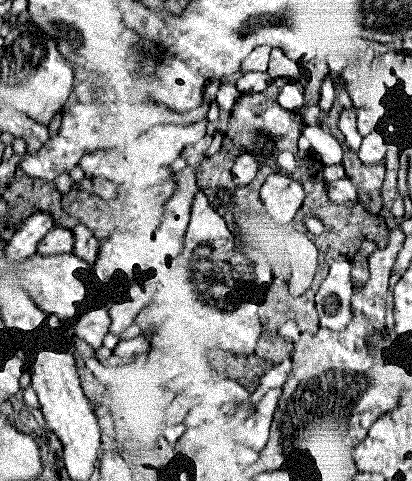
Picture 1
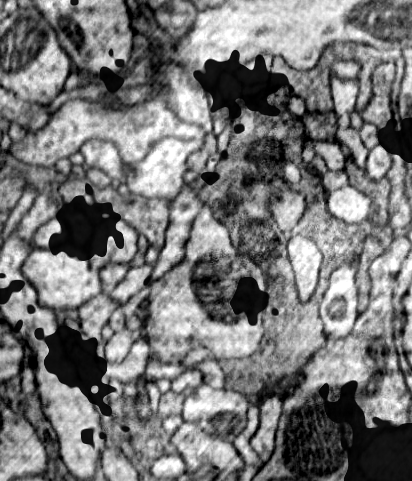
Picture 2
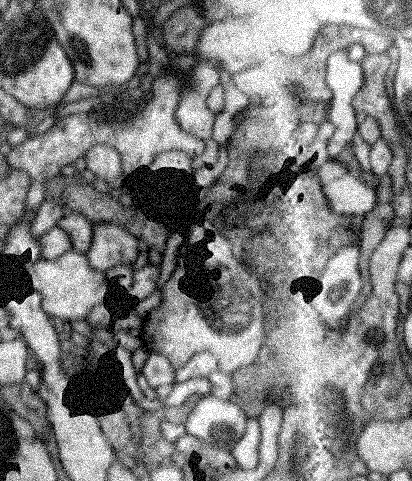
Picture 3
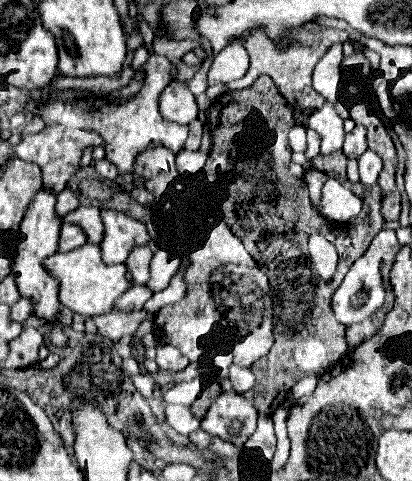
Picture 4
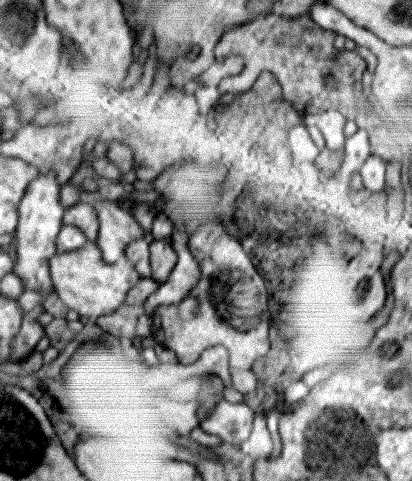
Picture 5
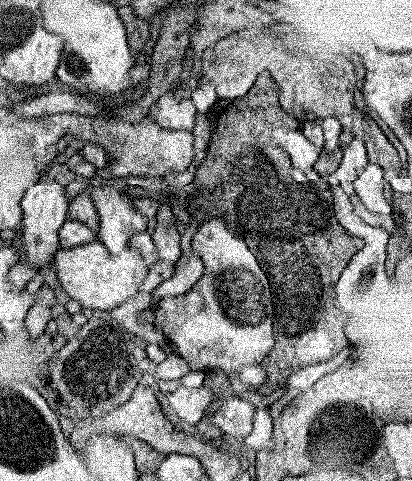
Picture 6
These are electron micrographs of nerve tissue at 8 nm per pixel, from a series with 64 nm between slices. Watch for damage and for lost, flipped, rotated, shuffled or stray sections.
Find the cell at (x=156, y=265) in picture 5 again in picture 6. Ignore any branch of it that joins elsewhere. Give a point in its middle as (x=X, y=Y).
(x=167, y=237)

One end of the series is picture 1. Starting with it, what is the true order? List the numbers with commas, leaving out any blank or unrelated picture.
1, 2, 3, 4, 5, 6

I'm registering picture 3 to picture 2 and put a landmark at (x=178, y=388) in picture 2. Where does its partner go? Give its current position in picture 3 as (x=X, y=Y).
(x=179, y=398)

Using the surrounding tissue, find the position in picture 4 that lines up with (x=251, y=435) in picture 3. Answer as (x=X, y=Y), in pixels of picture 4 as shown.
(x=264, y=429)

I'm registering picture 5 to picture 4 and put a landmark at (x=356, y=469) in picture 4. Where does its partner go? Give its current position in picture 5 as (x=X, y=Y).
(x=353, y=470)

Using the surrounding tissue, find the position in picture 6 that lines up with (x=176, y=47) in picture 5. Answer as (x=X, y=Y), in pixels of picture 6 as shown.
(x=173, y=53)

